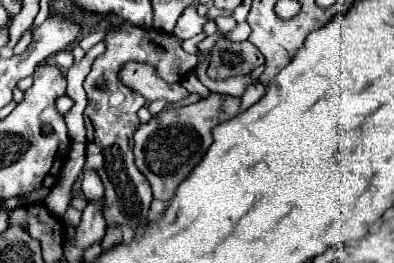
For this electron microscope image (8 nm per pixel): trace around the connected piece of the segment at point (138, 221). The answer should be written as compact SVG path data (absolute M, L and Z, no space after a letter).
M121 24L107 30L103 42L107 50L93 62L93 68L85 80L89 104L83 112L87 128L87 158L83 170L95 170L105 186L103 218L107 226L131 226L135 234L139 234L149 224L147 212L153 200L151 186L147 178L137 170L131 152L131 138L139 126L137 110L143 106L143 98L123 86L117 76L125 62L141 60L157 66L159 76L168 84L175 84L181 82L197 66L197 56L185 52L181 48L181 40L173 34L155 32L155 28L139 28L135 24Z

